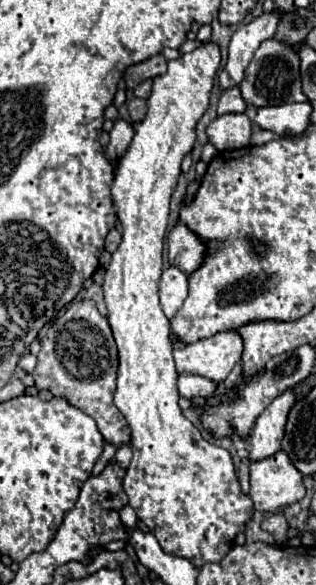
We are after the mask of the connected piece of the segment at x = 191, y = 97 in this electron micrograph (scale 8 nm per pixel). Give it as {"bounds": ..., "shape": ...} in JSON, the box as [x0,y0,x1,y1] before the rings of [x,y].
{"bounds":[103,41,253,567],"shape":[[[213,41],[203,43],[191,53],[169,61],[167,73],[153,77],[153,91],[147,99],[147,113],[141,121],[133,123],[133,139],[125,155],[115,165],[115,181],[111,187],[111,199],[119,217],[121,245],[111,255],[111,263],[105,271],[103,293],[109,309],[109,325],[119,349],[117,391],[115,405],[125,415],[131,427],[133,459],[123,477],[123,489],[129,497],[129,505],[137,517],[157,537],[161,549],[171,555],[187,557],[197,567],[203,563],[217,563],[235,545],[235,535],[245,529],[245,523],[253,515],[253,501],[241,493],[231,455],[205,441],[199,429],[193,427],[177,405],[177,371],[173,363],[173,347],[169,341],[169,319],[159,305],[159,277],[163,269],[163,239],[167,233],[169,201],[181,175],[181,161],[195,145],[195,125],[209,109],[209,97],[217,69],[221,65],[221,47]]]}

